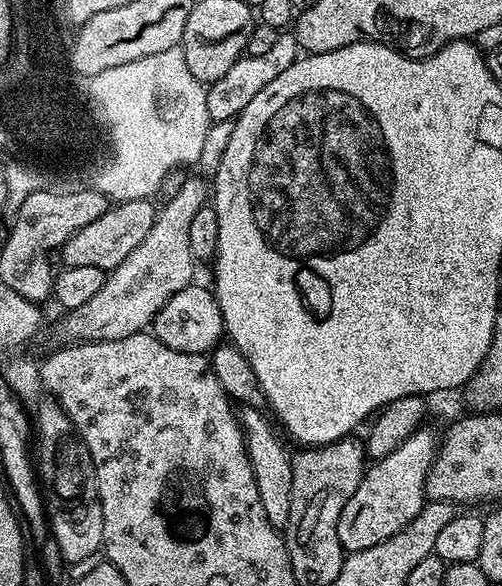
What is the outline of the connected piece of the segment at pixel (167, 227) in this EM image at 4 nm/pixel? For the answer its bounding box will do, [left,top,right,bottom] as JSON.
[63,178,208,343]

